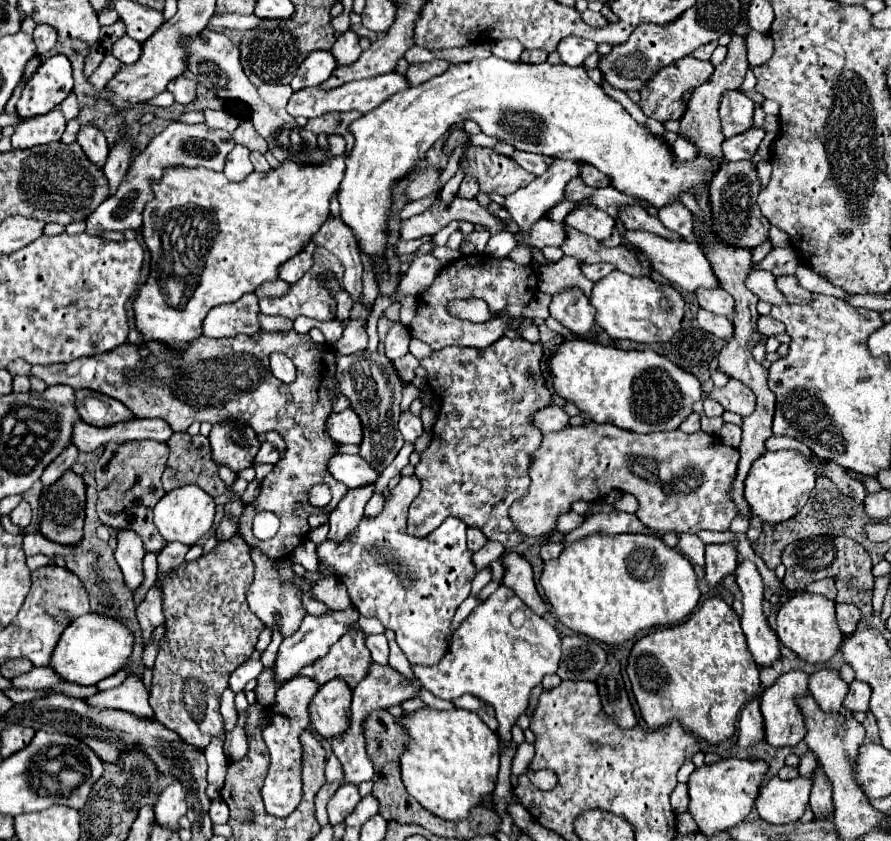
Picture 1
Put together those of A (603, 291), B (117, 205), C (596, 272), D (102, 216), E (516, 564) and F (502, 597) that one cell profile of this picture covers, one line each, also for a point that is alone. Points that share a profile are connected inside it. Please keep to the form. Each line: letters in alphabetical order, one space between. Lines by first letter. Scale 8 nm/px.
A
B D
C
E
F

